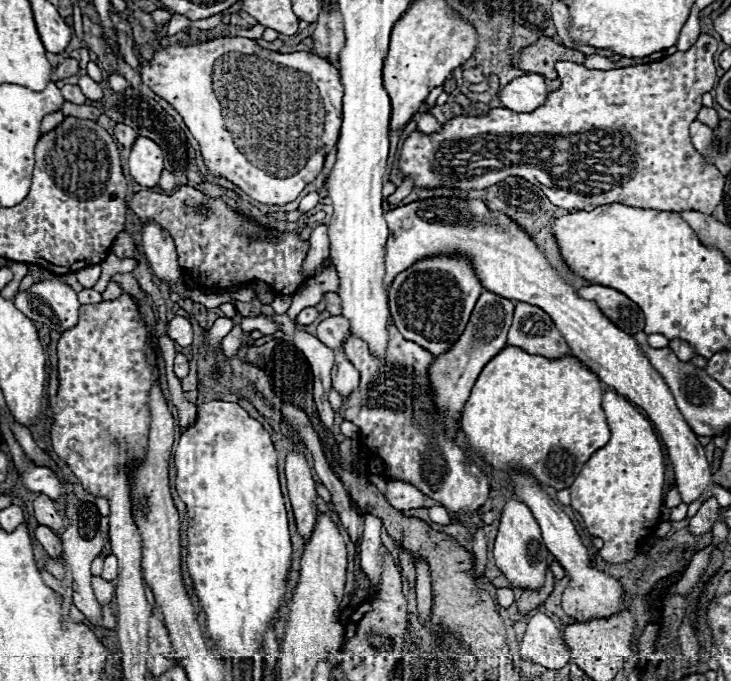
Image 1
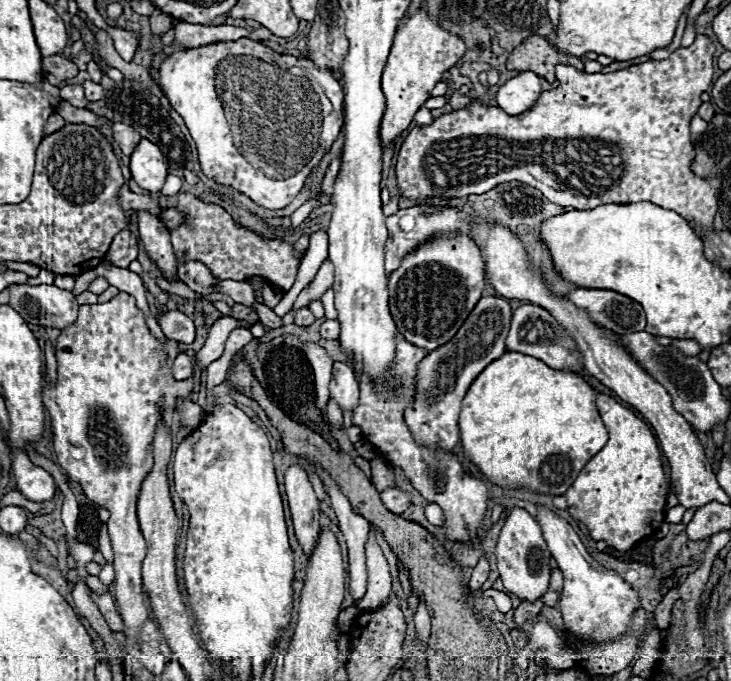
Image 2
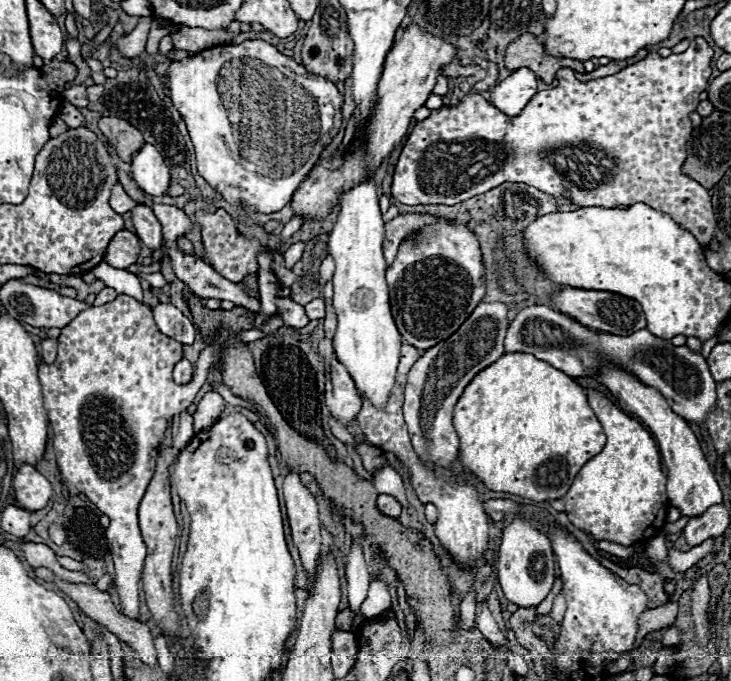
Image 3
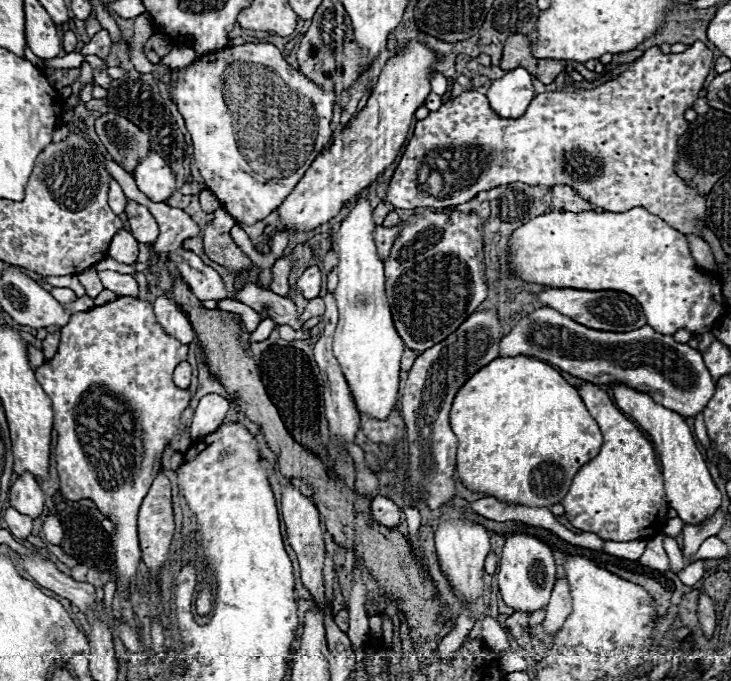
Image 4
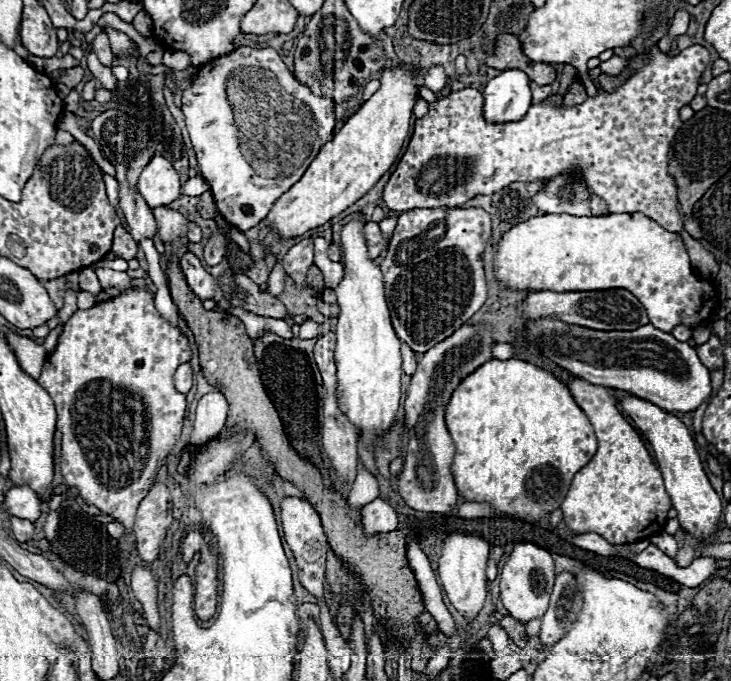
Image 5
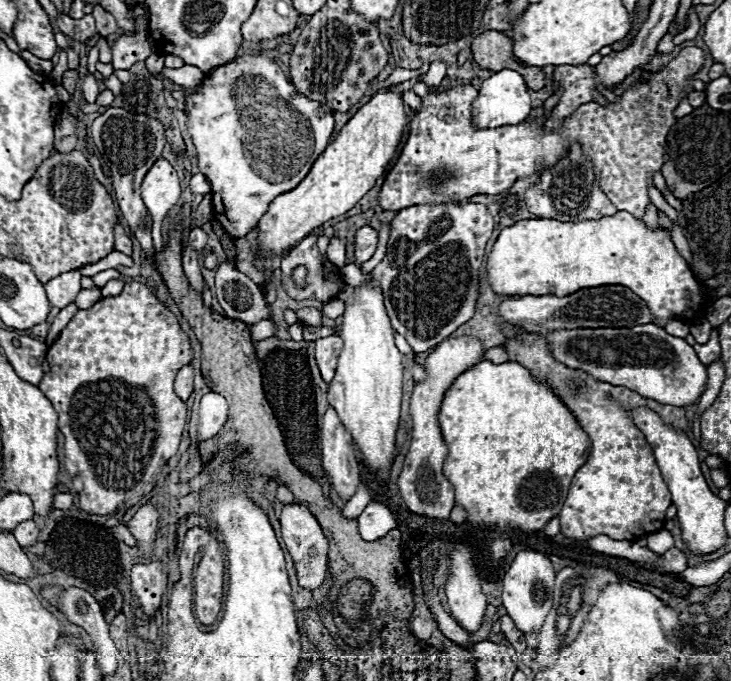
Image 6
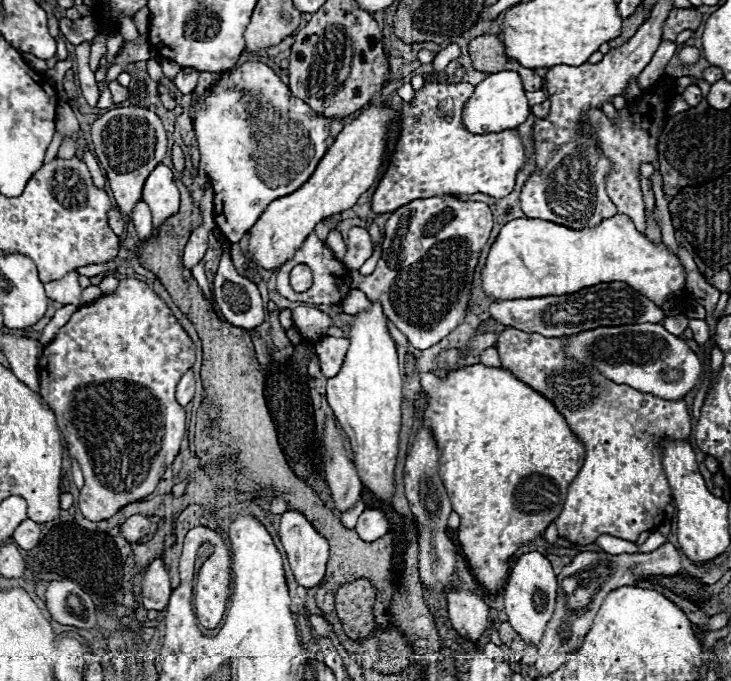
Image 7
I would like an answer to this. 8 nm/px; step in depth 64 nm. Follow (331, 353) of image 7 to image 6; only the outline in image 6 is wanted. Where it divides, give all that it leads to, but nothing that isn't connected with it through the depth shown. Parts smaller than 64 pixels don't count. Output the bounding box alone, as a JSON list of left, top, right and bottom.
[316,336,344,382]

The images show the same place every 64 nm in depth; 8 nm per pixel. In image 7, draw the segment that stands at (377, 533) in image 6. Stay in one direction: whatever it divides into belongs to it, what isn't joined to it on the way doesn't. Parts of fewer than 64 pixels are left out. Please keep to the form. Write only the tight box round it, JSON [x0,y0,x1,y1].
[356,508,390,542]

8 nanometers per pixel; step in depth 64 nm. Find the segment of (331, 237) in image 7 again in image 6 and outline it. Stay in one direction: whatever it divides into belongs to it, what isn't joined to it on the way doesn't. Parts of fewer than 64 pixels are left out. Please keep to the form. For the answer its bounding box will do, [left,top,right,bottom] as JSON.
[326,238,346,266]

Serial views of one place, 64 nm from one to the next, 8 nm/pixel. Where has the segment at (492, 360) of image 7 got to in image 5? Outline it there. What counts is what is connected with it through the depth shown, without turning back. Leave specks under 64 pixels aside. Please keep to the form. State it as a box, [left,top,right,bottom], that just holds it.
[492,342,516,360]

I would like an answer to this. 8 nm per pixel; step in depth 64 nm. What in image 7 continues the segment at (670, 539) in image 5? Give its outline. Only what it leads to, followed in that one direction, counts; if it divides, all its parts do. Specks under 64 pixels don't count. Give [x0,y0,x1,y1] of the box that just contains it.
[636,532,666,552]

